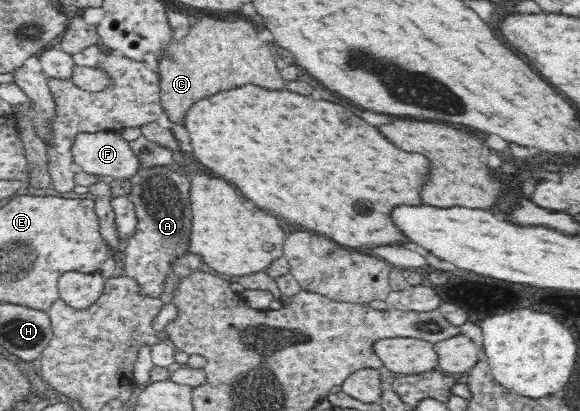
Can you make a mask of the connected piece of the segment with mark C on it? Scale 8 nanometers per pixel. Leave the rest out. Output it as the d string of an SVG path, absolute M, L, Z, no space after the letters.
M204 16L192 24L182 41L171 44L176 60L162 59L159 64L160 103L170 121L186 127L188 110L202 99L245 85L264 89L282 89L284 79L274 65L272 53L264 41L258 39L258 27L242 19L215 19Z

